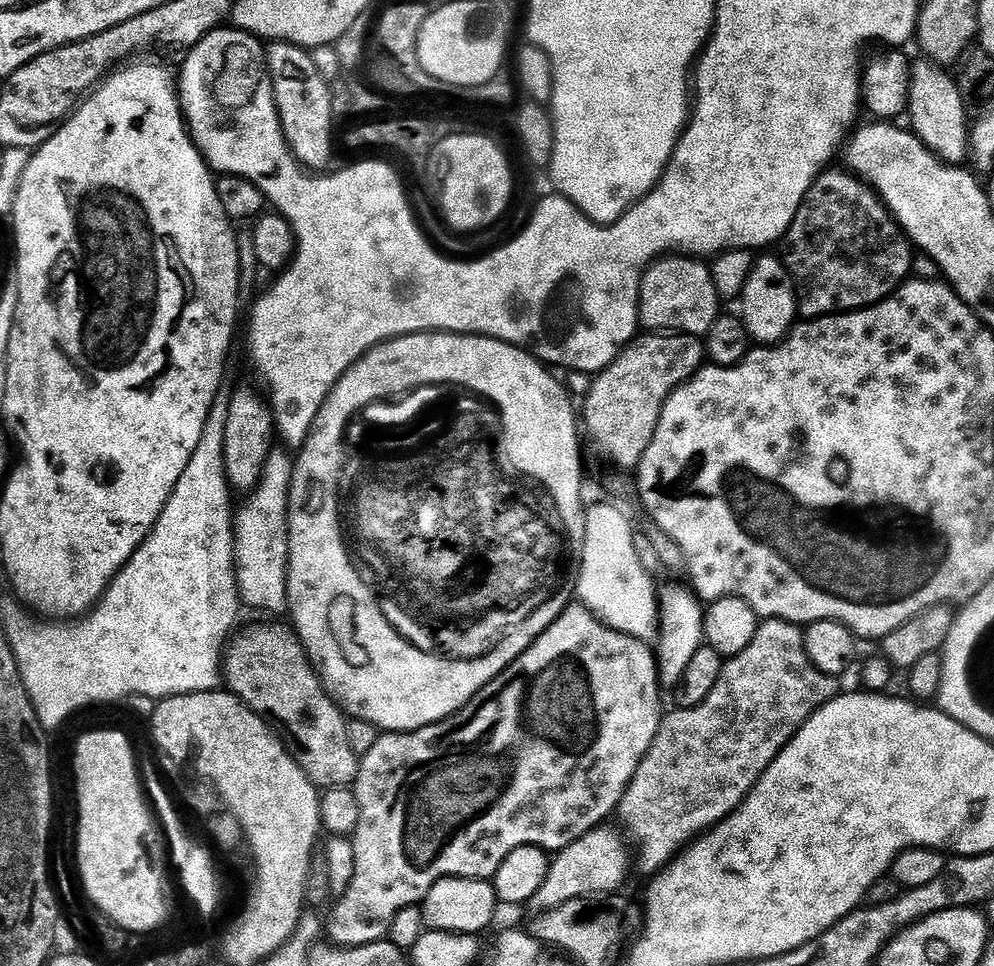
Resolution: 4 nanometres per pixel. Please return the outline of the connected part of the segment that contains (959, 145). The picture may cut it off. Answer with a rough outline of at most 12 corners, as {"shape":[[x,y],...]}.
{"shape":[[928,58],[912,66],[911,131],[945,164],[970,156],[965,93]]}

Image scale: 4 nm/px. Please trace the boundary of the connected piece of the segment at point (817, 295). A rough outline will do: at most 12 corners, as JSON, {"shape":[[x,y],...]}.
{"shape":[[816,177],[782,241],[804,318],[877,304],[913,245],[859,179]]}

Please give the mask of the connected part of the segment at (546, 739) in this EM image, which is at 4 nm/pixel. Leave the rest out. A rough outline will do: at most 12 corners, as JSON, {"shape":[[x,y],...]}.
{"shape":[[573,602],[496,693],[359,757],[331,943],[619,809],[645,641]]}

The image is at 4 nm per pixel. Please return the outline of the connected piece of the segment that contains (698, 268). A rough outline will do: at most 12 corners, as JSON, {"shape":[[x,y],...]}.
{"shape":[[688,254],[648,265],[640,324],[707,337],[722,314],[711,267]]}

